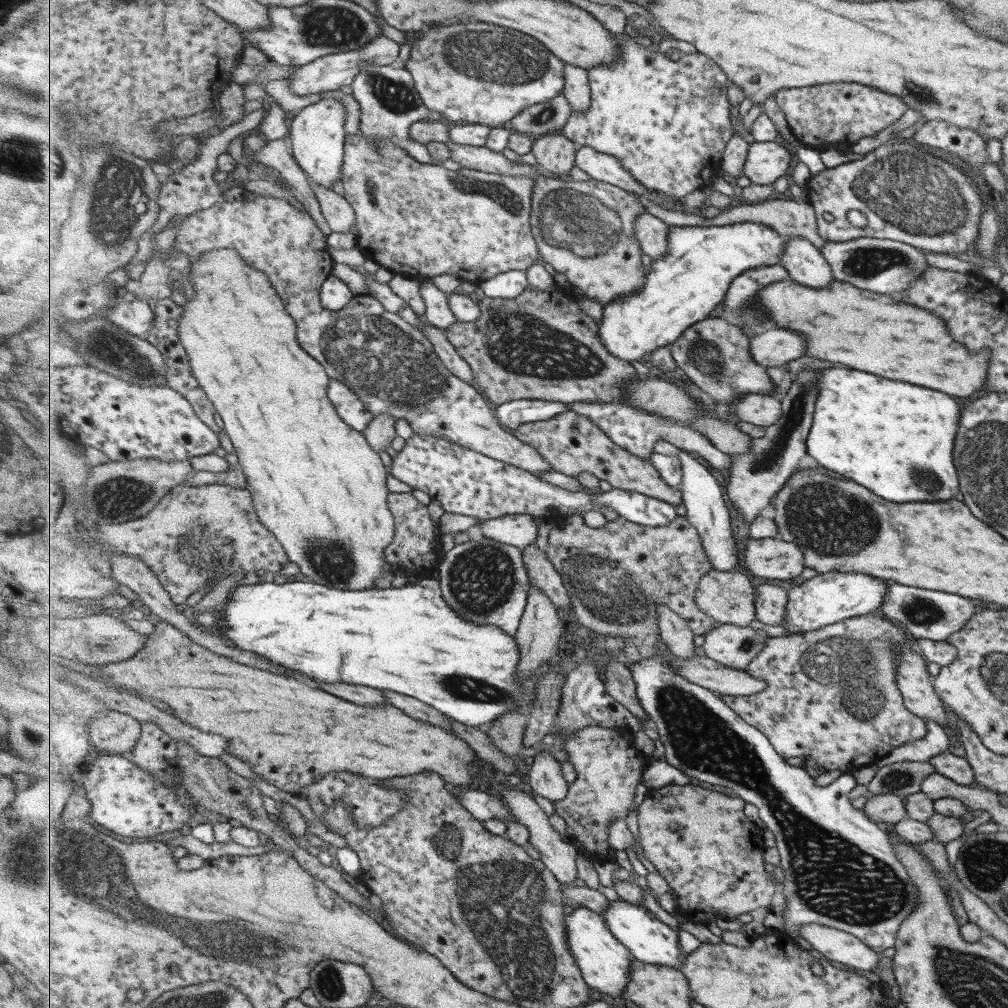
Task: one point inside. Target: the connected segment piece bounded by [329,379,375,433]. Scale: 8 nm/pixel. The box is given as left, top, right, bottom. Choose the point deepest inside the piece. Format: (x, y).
(350, 406)

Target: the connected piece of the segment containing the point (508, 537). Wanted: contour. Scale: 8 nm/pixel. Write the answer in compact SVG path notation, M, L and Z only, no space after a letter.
M525 514L507 515L483 522L482 534L497 542L525 549L533 545L539 536L537 521L542 521L542 518Z

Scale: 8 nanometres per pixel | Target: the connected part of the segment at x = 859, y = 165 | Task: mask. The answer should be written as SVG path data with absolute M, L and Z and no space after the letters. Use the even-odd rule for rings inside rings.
M891 139L858 160L847 161L833 168L811 175L805 182L807 202L813 207L816 231L825 242L849 242L856 238L876 238L909 244L923 253L943 253L959 256L976 240L978 224L986 201L977 185L959 171L959 164L951 164L947 156L935 148L924 147L912 139ZM848 210L858 210L866 216L865 227L853 227L847 221Z

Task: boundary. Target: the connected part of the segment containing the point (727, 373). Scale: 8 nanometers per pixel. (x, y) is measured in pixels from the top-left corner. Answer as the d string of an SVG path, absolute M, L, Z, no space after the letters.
M709 317L688 328L671 345L671 352L688 378L717 403L726 406L745 393L781 396L768 375L768 367L755 362L750 353L750 339L741 327L719 317Z

